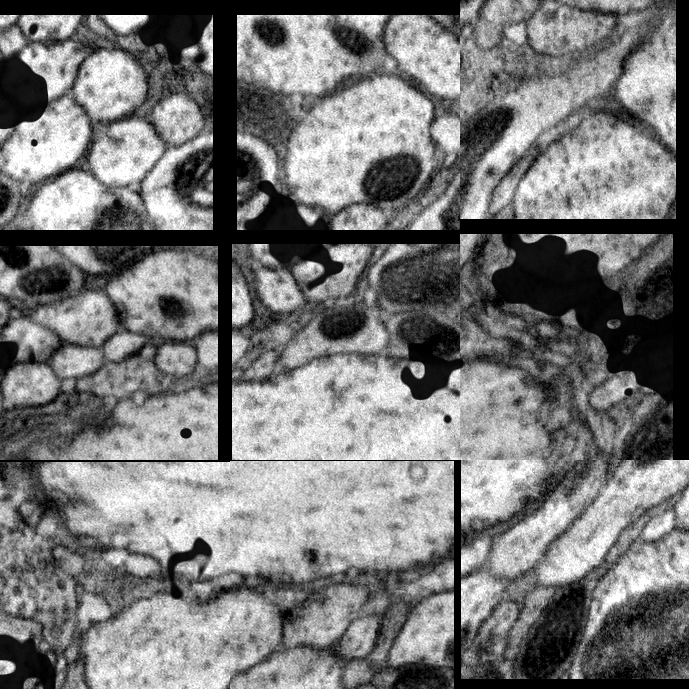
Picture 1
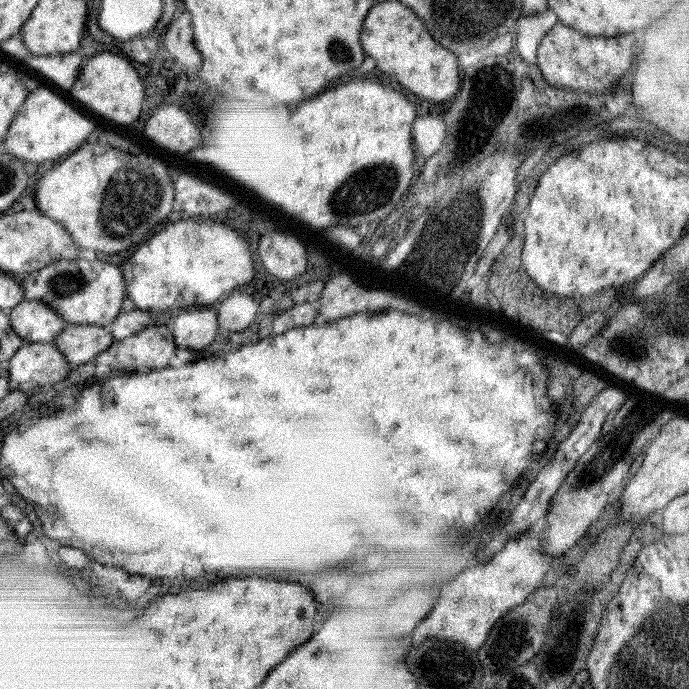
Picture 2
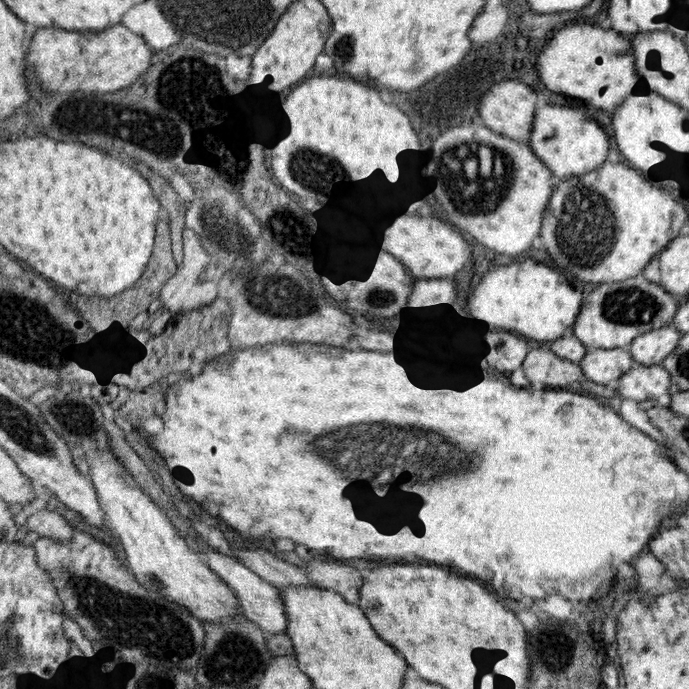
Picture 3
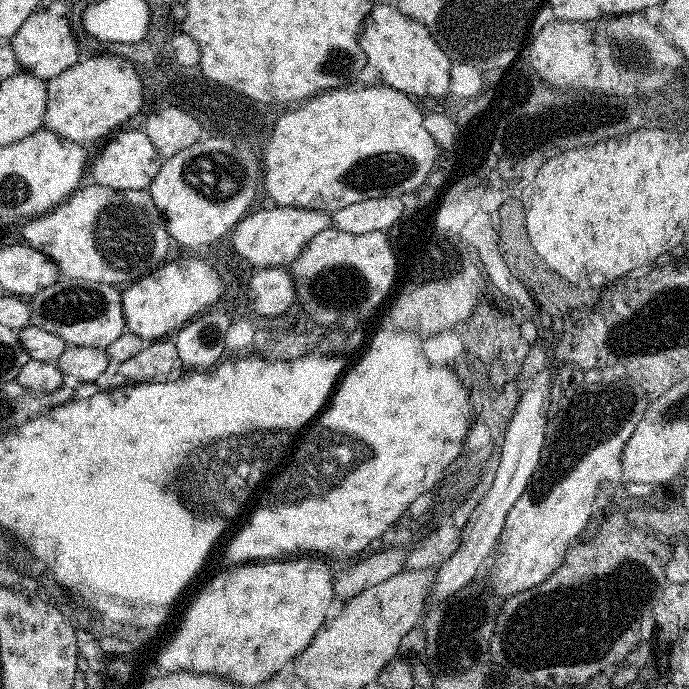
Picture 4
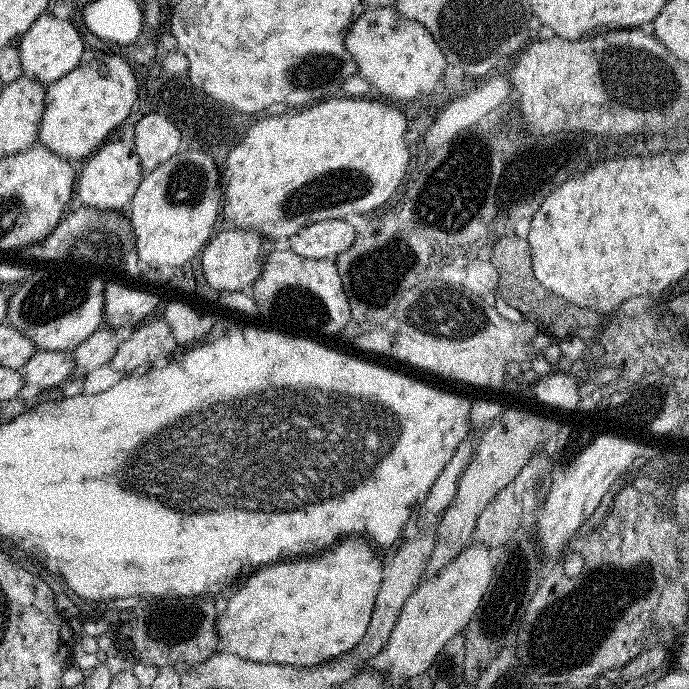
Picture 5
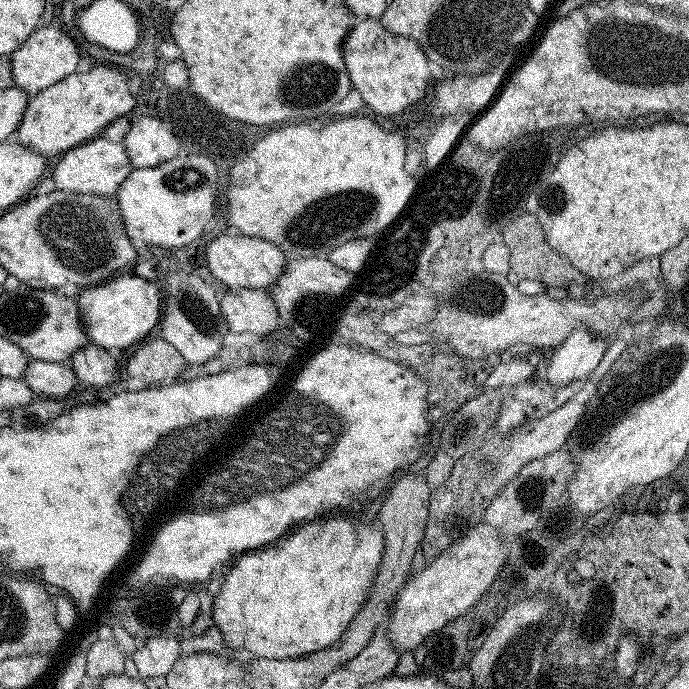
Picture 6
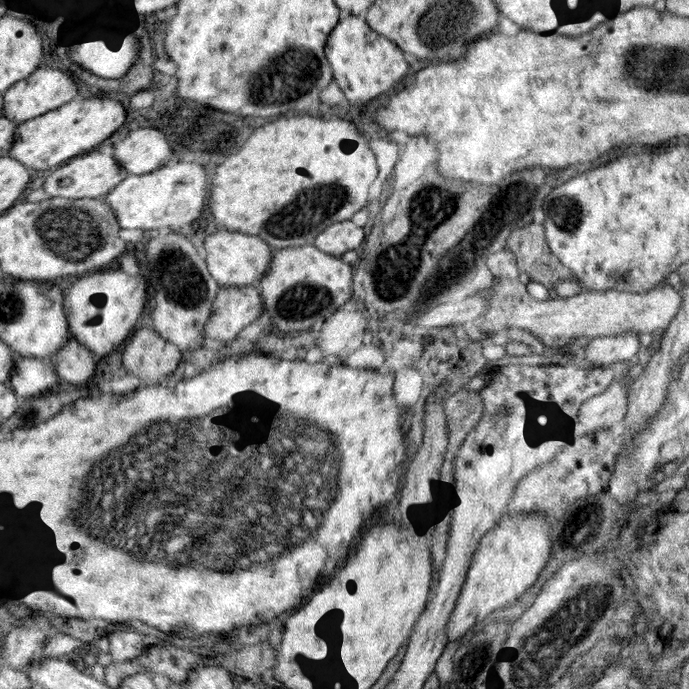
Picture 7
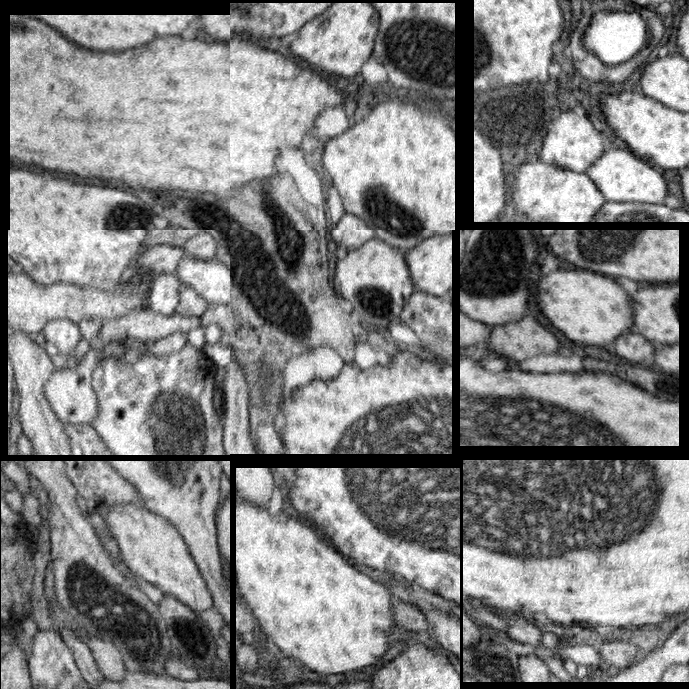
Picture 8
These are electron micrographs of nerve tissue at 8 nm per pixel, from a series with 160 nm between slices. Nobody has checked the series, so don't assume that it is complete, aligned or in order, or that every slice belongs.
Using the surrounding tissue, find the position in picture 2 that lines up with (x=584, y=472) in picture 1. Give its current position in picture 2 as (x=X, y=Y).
(x=591, y=467)

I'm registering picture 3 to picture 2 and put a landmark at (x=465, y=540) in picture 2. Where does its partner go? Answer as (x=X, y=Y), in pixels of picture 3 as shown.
(x=222, y=545)

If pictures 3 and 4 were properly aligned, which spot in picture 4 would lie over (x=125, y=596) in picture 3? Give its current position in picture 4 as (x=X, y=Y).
(x=559, y=603)

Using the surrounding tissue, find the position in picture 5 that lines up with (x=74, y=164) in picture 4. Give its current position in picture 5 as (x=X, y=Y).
(x=73, y=173)

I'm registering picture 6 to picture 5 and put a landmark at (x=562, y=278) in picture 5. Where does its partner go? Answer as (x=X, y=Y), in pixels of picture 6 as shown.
(x=569, y=241)

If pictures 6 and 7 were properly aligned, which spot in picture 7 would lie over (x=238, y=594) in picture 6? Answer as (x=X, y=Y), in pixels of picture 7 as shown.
(x=275, y=649)

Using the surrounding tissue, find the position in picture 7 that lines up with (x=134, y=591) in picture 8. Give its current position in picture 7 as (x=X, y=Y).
(x=551, y=597)

